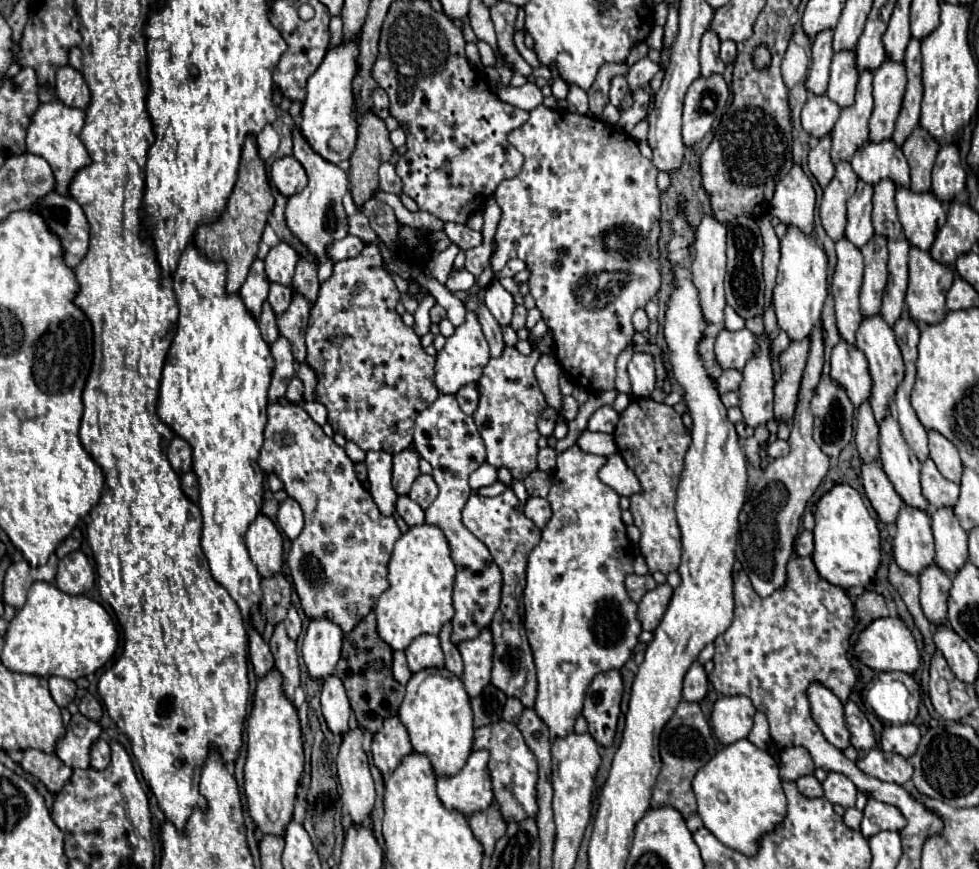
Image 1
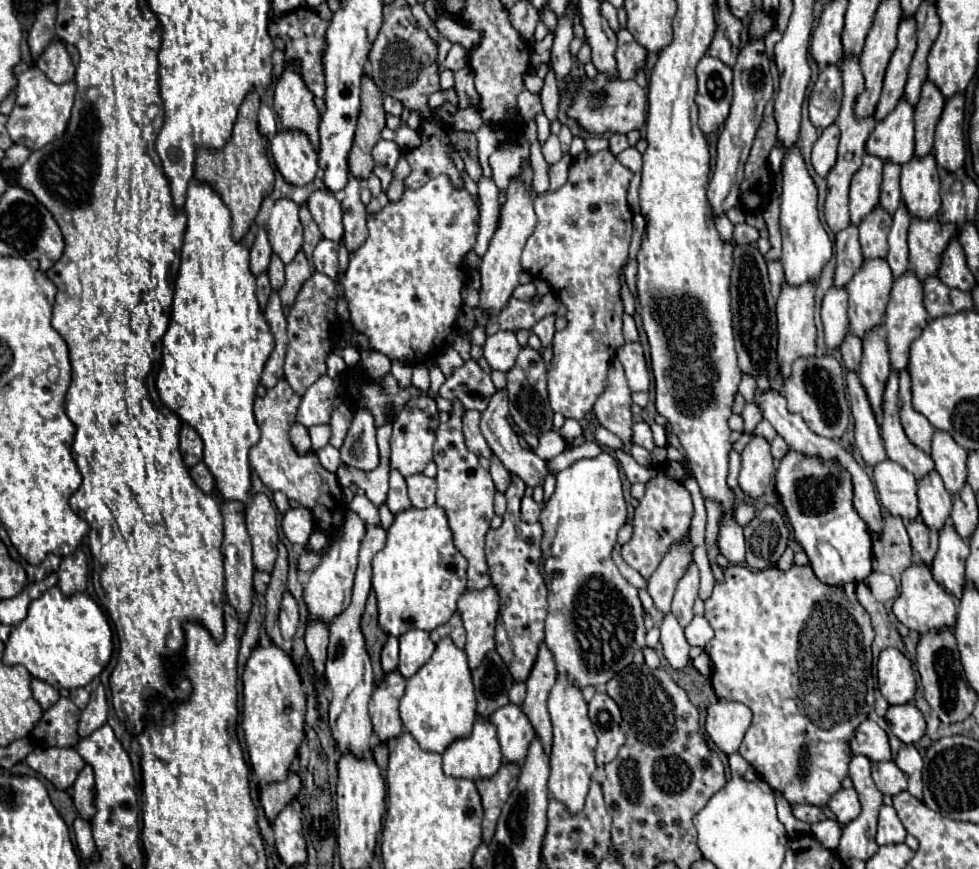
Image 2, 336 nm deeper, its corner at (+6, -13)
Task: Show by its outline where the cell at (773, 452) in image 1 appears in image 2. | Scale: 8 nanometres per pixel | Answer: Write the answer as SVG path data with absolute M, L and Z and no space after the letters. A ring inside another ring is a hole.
M777 436L777 438L771 442L771 454L773 454L773 458L775 458L775 460L781 460L787 452L789 452L787 442L785 442L781 436Z

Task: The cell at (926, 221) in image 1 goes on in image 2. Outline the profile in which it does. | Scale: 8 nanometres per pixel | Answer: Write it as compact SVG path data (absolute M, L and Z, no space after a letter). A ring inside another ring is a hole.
M933 154L901 166L901 194L913 218L933 218L941 208L939 170Z

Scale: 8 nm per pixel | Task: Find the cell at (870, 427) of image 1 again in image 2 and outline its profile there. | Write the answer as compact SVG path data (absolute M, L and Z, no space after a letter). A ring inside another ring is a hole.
M851 332L847 334L845 342L841 344L841 354L843 354L843 362L847 366L849 372L859 372L859 362L861 362L861 340L857 336L853 336Z

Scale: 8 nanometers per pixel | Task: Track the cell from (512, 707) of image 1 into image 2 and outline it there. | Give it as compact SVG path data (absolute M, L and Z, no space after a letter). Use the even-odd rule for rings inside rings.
M519 682L519 684L513 684L513 688L509 690L509 700L515 704L515 706L521 706L523 700L525 700L525 684Z

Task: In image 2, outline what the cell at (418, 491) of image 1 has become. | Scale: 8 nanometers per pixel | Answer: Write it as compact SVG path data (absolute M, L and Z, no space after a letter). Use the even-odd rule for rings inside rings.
M415 474L407 478L407 486L409 486L409 500L413 508L423 510L435 504L437 484L433 478L427 478L425 474Z

